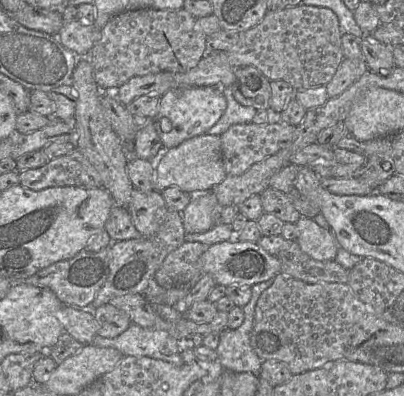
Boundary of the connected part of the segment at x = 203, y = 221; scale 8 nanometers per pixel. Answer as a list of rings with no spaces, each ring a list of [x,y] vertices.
[[[212,191],[191,192],[192,200],[182,212],[186,233],[204,233],[219,222],[220,212],[216,195]]]

